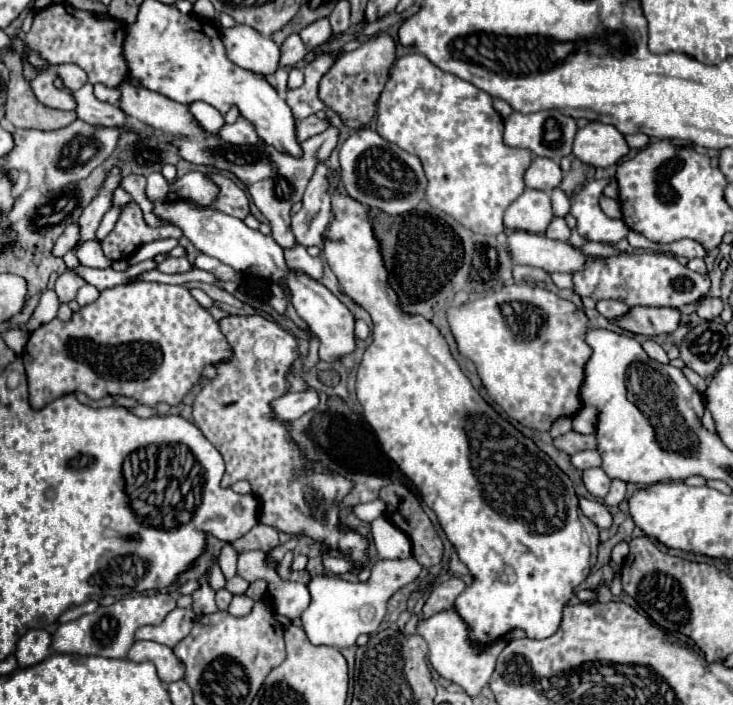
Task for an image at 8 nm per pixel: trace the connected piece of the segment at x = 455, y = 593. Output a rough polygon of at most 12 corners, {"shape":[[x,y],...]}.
{"shape":[[451,577],[435,587],[421,617],[455,611],[455,599],[465,591],[463,579]]}

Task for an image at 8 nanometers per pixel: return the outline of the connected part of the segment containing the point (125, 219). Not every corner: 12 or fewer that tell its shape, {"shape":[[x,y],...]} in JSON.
{"shape":[[129,201],[101,241],[111,261],[129,259],[141,245],[171,237],[175,227],[149,227]]}

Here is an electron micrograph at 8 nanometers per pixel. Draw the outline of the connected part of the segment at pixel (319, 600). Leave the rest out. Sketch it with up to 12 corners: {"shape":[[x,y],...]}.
{"shape":[[379,559],[371,579],[319,575],[301,615],[313,645],[375,633],[393,593],[421,565]]}

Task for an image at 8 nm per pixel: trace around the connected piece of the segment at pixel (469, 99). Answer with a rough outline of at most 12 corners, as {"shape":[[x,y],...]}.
{"shape":[[395,61],[377,133],[421,159],[431,207],[505,231],[529,151],[475,85]]}

